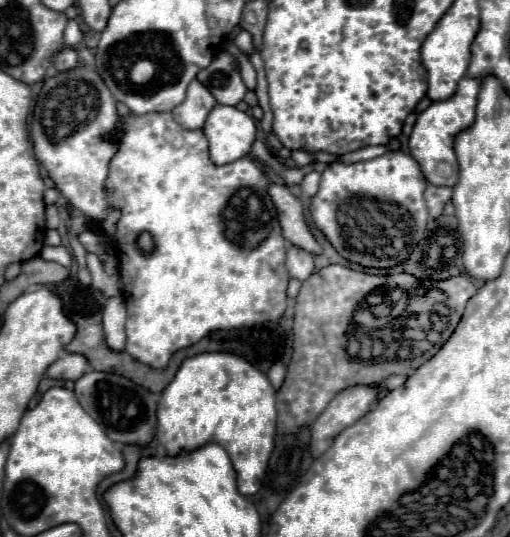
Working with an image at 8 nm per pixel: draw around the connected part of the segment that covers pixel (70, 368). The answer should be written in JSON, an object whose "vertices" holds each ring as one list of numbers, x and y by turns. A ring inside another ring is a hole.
{"vertices":[[65,354,57,362,53,362,45,374,49,378,59,378,59,380,77,380,85,372,87,364,89,364,87,358,81,354]]}

